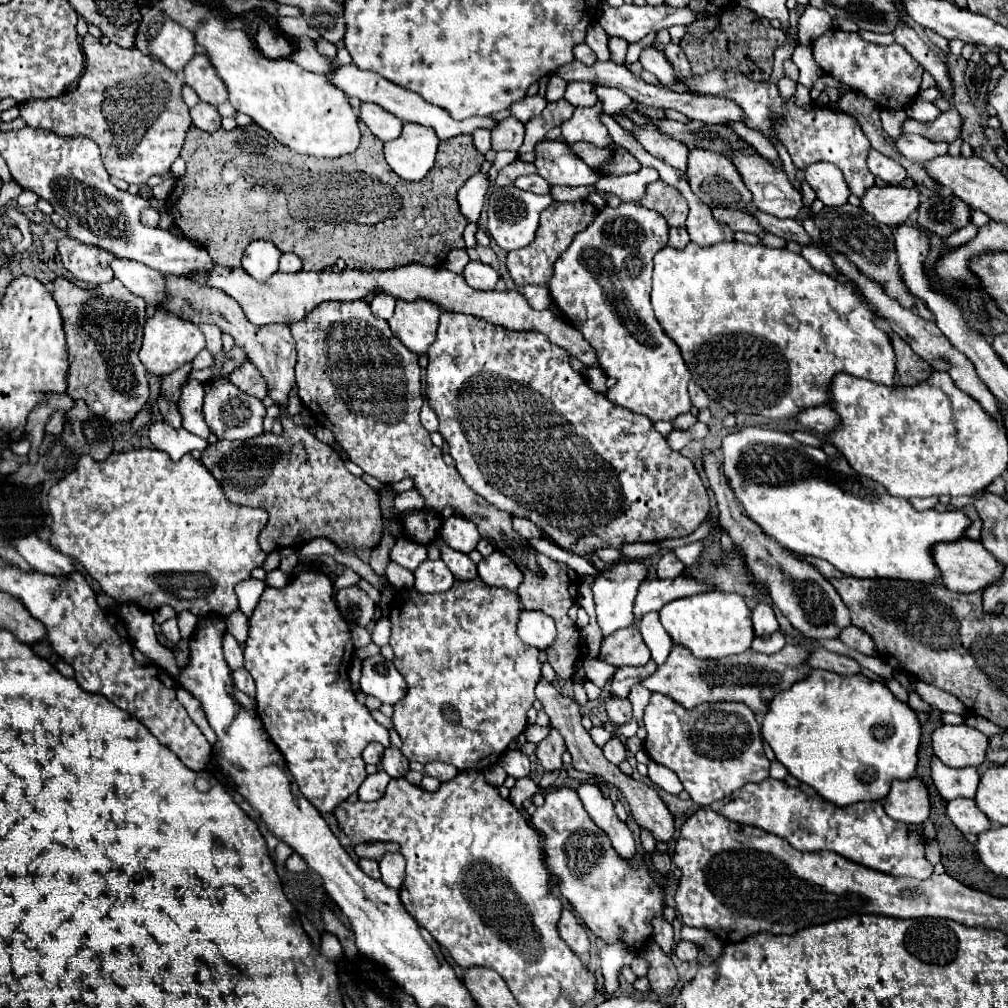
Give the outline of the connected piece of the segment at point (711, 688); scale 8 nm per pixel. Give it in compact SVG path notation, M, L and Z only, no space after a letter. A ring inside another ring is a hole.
M788 642L780 652L776 654L758 654L754 650L746 650L746 654L736 654L734 658L722 658L718 662L702 662L700 658L694 658L694 654L690 654L690 650L682 650L682 646L674 646L668 660L658 666L658 670L650 676L644 678L640 684L646 686L650 692L662 692L666 696L672 696L676 702L680 702L684 708L694 708L702 702L716 702L716 700L734 700L734 702L744 702L746 706L750 706L754 712L768 712L768 704L770 700L780 692L790 688L794 682L802 680L804 674L808 672L808 666L804 664L808 656L808 650Z

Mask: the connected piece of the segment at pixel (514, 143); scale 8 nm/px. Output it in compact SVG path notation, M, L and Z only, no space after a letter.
M508 116L504 118L494 130L492 130L492 150L518 150L524 140L524 124L516 118Z

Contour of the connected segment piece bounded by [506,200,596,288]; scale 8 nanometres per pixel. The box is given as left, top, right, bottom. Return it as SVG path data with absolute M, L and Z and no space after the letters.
M588 200L578 202L552 202L546 210L540 214L540 226L536 238L530 242L530 246L524 246L522 250L514 250L508 254L508 272L518 288L524 288L528 284L532 286L544 286L548 288L548 282L554 272L554 262L558 256L570 246L574 234L582 232L586 226L590 226L596 218L596 208Z

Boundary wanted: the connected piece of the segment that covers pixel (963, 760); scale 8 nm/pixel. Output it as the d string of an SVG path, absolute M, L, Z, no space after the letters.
M960 724L960 726L938 726L932 734L934 756L938 756L950 768L980 766L988 748L988 736L980 730Z

